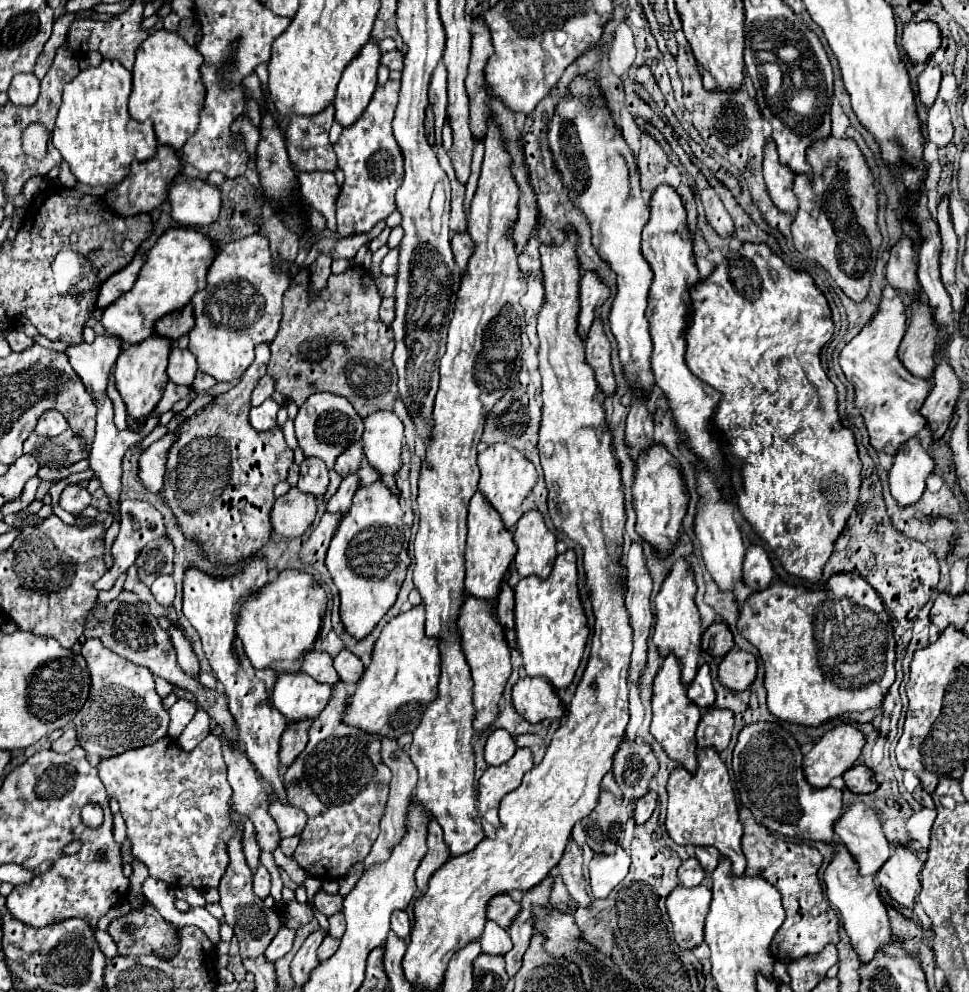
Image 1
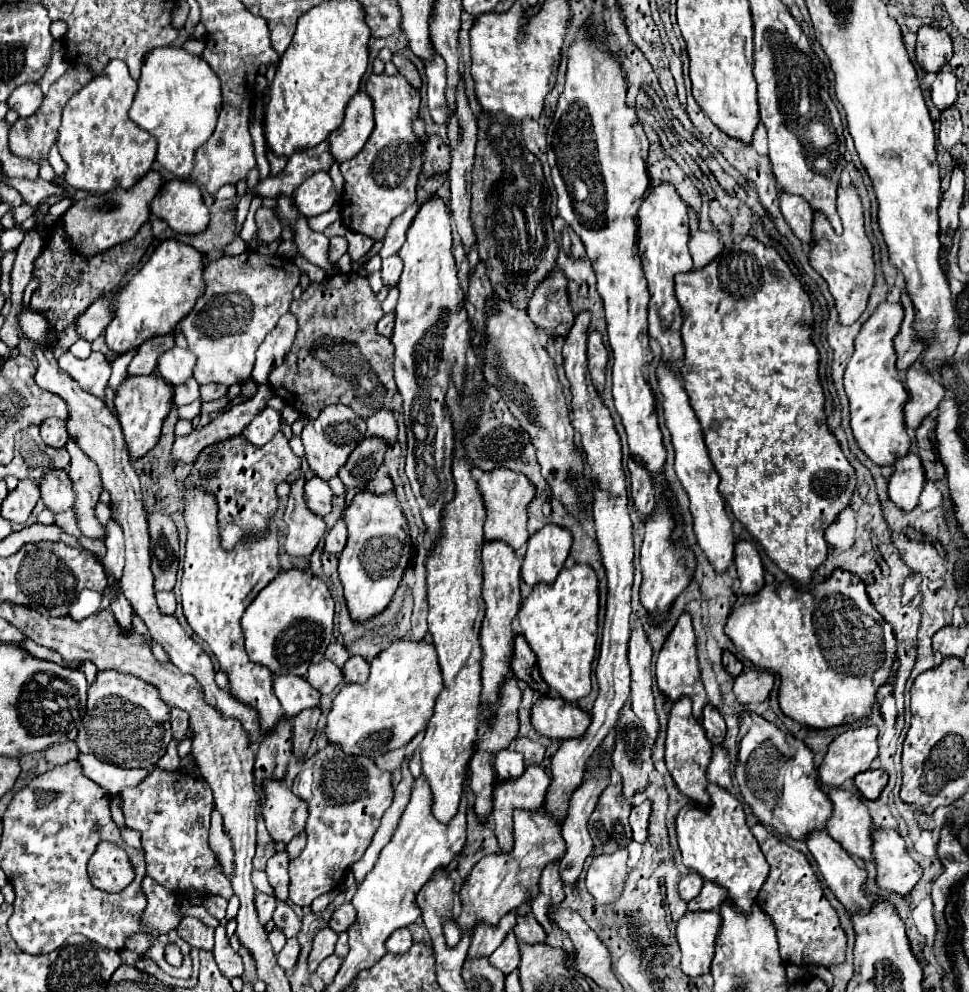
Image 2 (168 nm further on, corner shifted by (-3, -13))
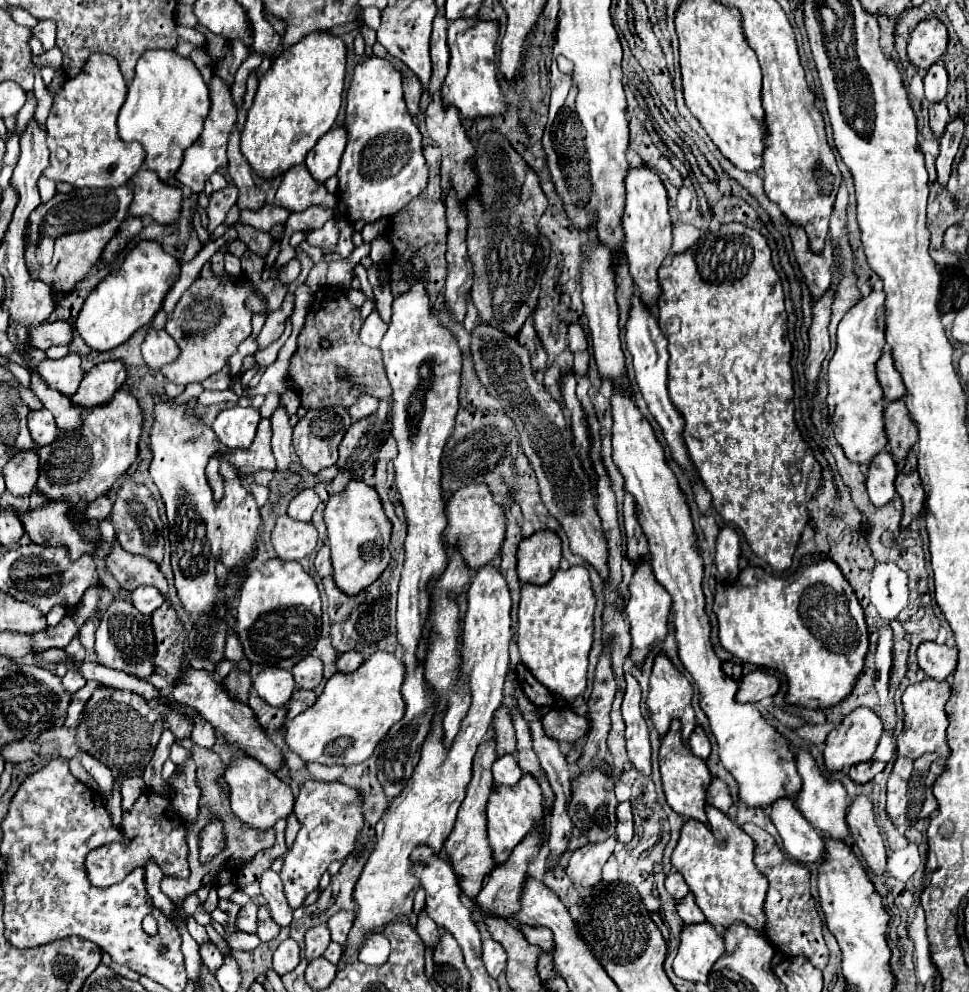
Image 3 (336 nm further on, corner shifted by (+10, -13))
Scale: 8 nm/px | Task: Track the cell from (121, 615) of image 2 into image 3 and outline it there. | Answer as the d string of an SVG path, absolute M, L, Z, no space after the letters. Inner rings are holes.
M113 599L113 603L107 607L105 617L117 617L117 615L137 615L137 621L99 621L97 627L97 641L95 641L95 661L109 667L109 669L119 669L129 675L135 675L139 679L147 679L153 673L153 653L155 653L155 641L153 641L153 629L149 617L141 615L133 605L131 613L127 601L123 599Z

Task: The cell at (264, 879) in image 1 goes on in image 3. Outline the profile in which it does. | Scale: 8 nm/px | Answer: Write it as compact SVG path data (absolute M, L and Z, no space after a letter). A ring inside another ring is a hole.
M253 901L243 905L237 915L237 929L245 931L245 933L255 933L257 931L257 909L259 909L259 905Z

